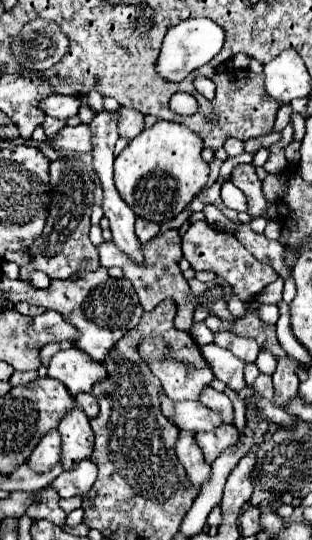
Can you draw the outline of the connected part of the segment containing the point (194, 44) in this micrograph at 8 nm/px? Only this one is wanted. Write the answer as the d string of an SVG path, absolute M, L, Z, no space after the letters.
M186 19L166 33L158 57L158 73L170 81L182 81L194 69L214 59L220 53L222 45L224 45L224 29L218 23L214 23L212 19Z

